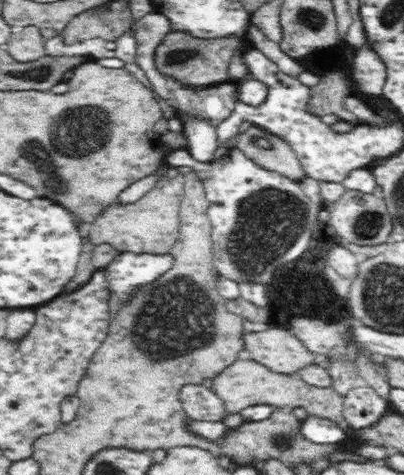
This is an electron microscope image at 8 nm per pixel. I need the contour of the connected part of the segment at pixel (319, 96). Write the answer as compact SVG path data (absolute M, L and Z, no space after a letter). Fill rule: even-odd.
M335 68L335 70L327 71L320 81L318 85L311 87L311 112L318 117L335 113L340 120L357 122L357 118L343 107L343 98L351 93L349 75L346 75L341 68Z

